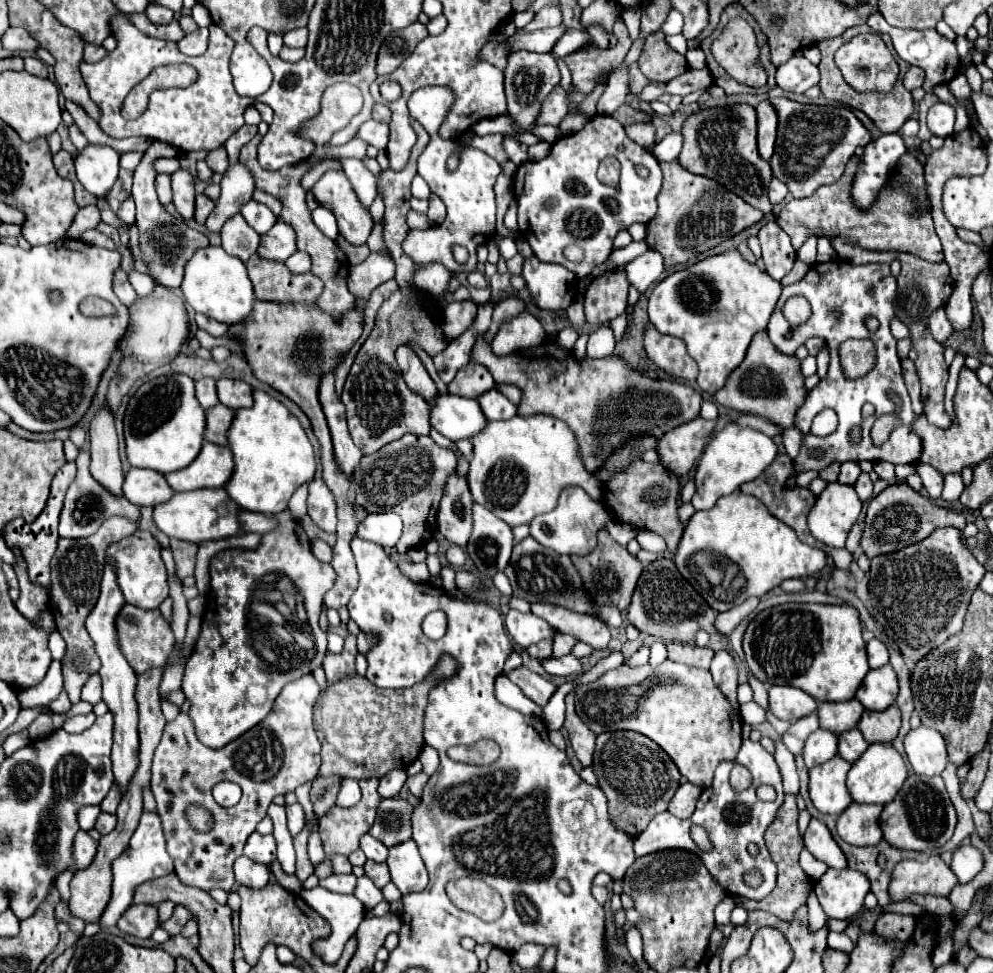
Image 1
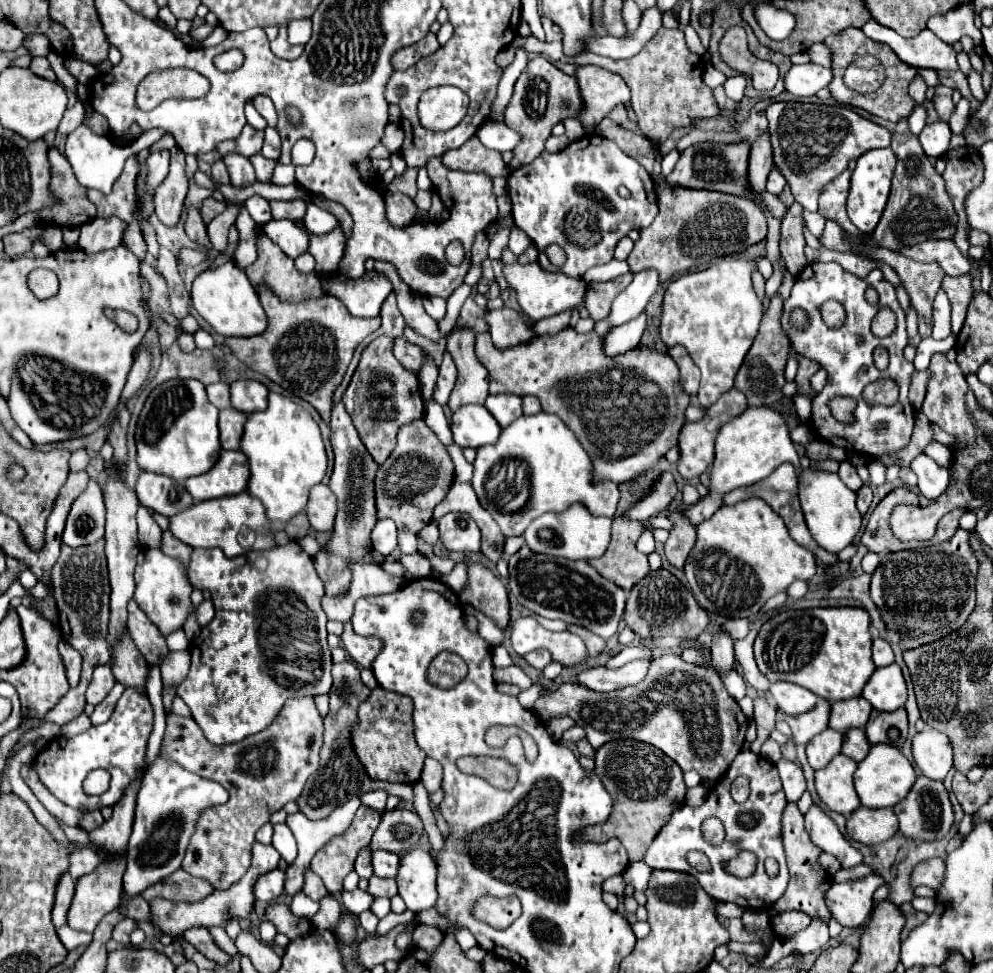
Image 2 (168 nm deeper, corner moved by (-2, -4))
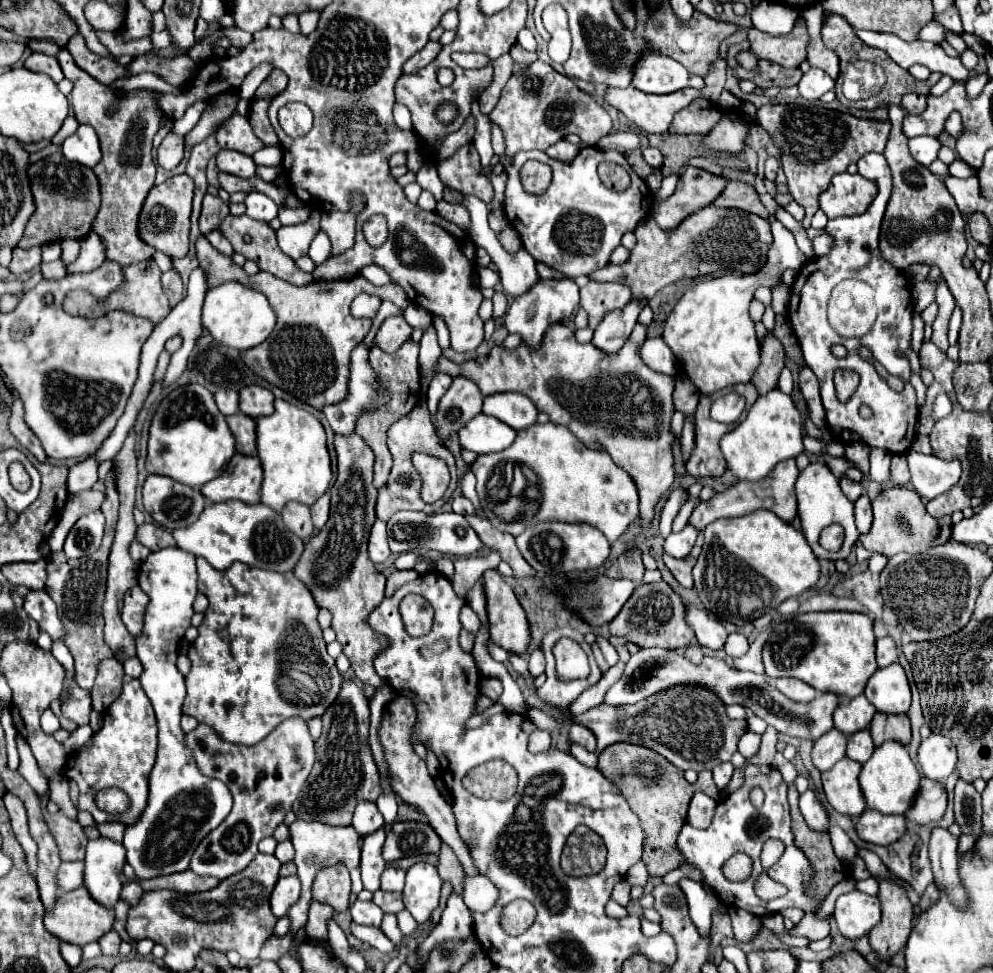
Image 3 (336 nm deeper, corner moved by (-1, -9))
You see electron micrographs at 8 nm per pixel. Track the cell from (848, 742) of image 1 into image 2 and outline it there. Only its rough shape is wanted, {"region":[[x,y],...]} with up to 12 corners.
{"region":[[863,729],[843,735],[841,753],[863,761],[871,749]]}

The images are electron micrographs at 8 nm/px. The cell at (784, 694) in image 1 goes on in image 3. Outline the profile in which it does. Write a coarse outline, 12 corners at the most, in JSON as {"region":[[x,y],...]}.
{"region":[[778,678],[774,686],[796,702],[810,702],[816,690],[798,678]]}

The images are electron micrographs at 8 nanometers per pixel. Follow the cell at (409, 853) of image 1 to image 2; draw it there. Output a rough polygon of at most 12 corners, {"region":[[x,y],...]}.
{"region":[[427,851],[401,857],[397,887],[417,913],[437,901],[437,867]]}

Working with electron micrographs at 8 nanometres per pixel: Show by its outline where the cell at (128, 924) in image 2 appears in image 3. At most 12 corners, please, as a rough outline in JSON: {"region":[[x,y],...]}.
{"region":[[110,930],[98,940],[104,956],[118,956],[120,936]]}

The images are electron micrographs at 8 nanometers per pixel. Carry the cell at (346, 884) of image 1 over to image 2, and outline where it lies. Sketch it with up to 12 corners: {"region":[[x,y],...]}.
{"region":[[341,891],[341,903],[349,913],[359,915],[371,907],[367,891]]}

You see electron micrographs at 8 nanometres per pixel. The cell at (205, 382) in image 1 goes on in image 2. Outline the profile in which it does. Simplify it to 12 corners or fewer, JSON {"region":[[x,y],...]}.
{"region":[[207,385],[207,397],[217,409],[227,409],[229,385]]}

